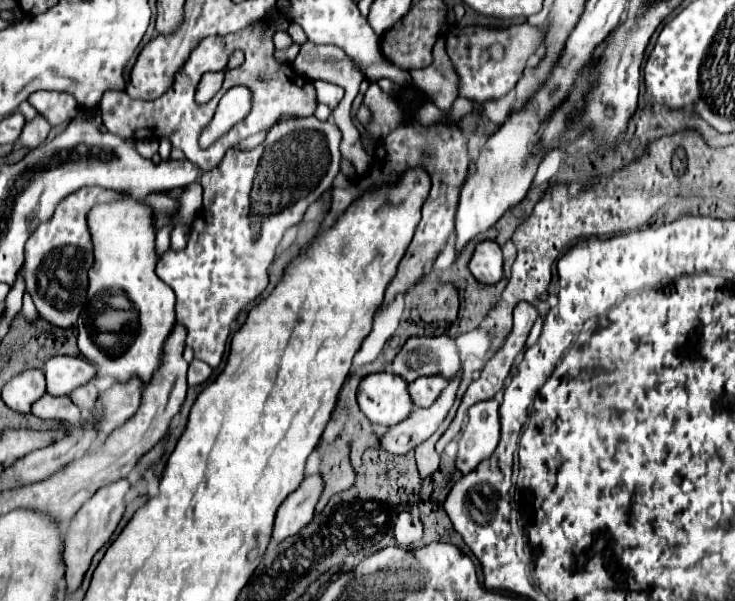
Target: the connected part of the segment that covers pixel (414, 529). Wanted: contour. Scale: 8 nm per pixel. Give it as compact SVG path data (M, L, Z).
M399 511L393 523L393 535L401 547L407 547L419 541L423 535L423 525L419 515L411 511Z

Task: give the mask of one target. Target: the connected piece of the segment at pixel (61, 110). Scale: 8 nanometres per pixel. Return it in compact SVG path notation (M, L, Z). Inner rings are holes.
M35 91L29 97L29 103L41 115L45 115L51 125L61 125L65 121L71 121L79 111L79 105L75 103L75 99L59 91Z

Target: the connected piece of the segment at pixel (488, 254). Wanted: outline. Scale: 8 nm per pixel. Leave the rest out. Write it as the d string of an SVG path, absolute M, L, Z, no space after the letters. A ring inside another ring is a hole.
M495 241L477 243L469 261L469 271L483 285L495 285L503 277L503 255Z

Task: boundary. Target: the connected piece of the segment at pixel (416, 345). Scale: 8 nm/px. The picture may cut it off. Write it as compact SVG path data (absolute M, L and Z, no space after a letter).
M409 337L395 355L391 371L407 383L423 375L443 375L451 379L461 367L455 341L449 337Z

